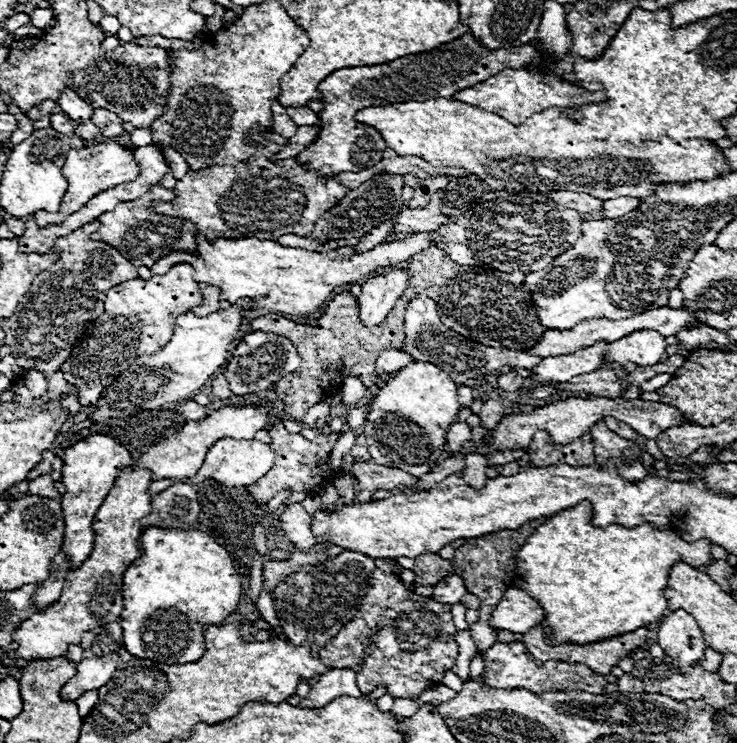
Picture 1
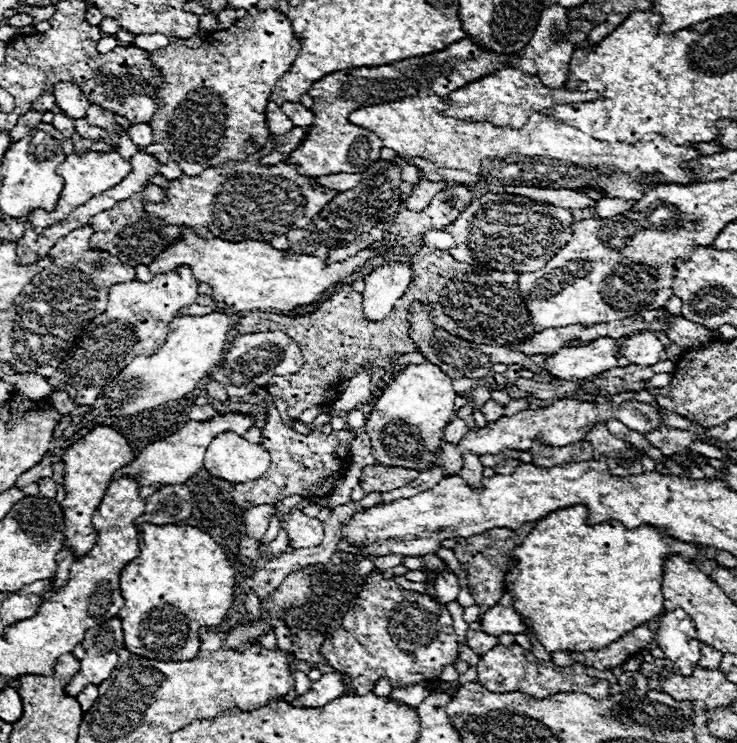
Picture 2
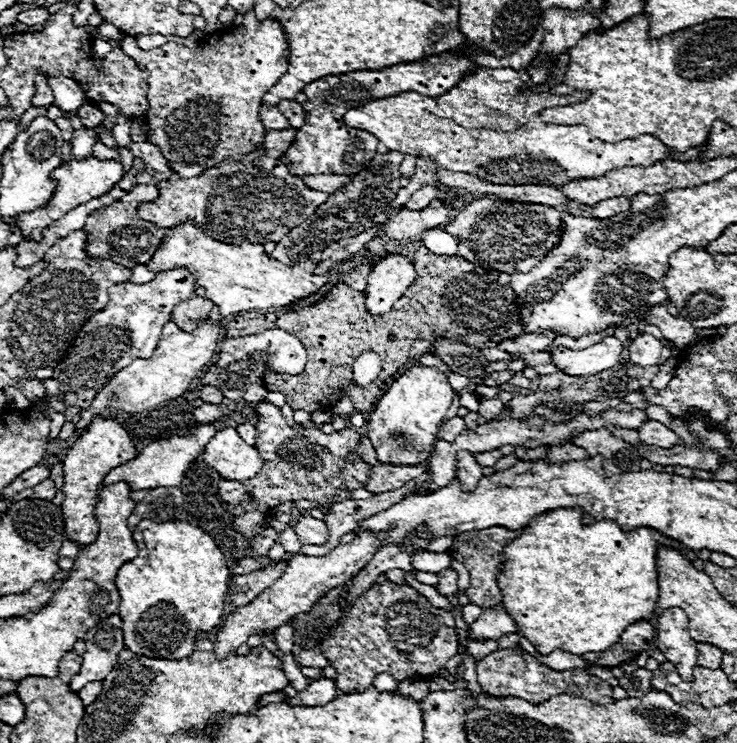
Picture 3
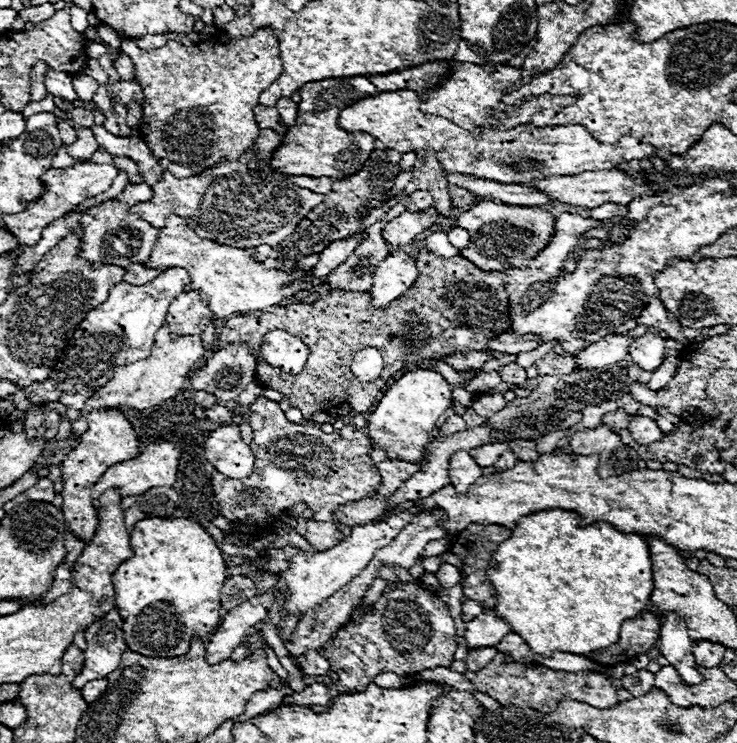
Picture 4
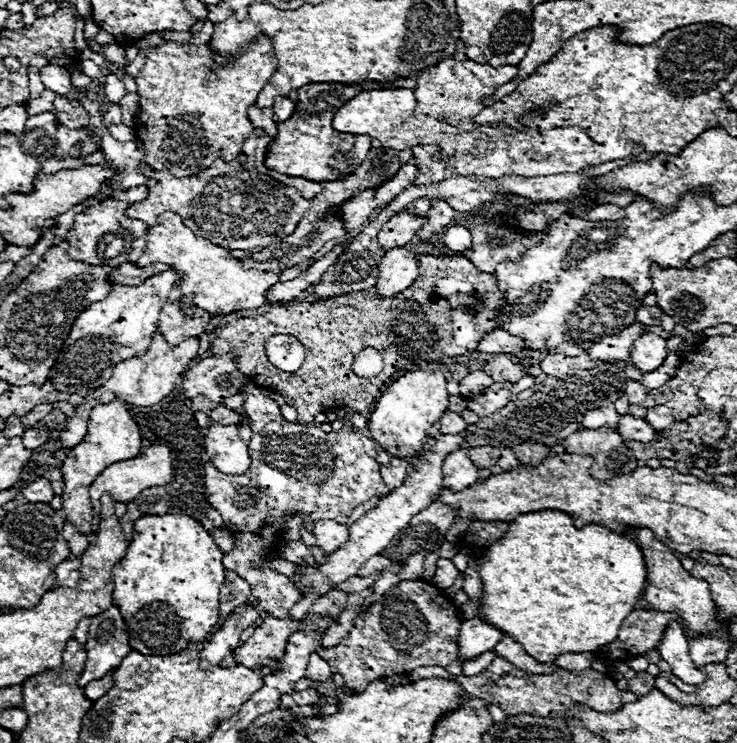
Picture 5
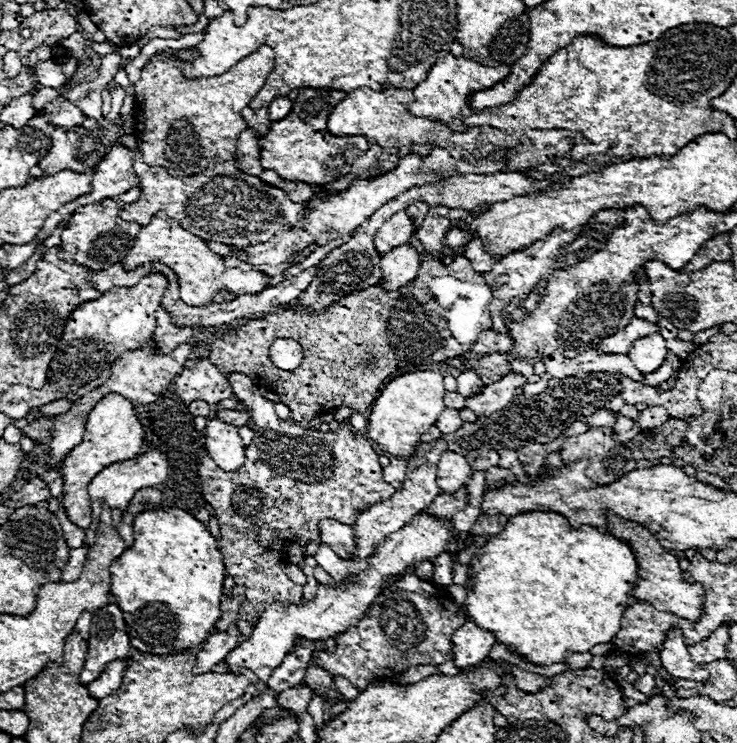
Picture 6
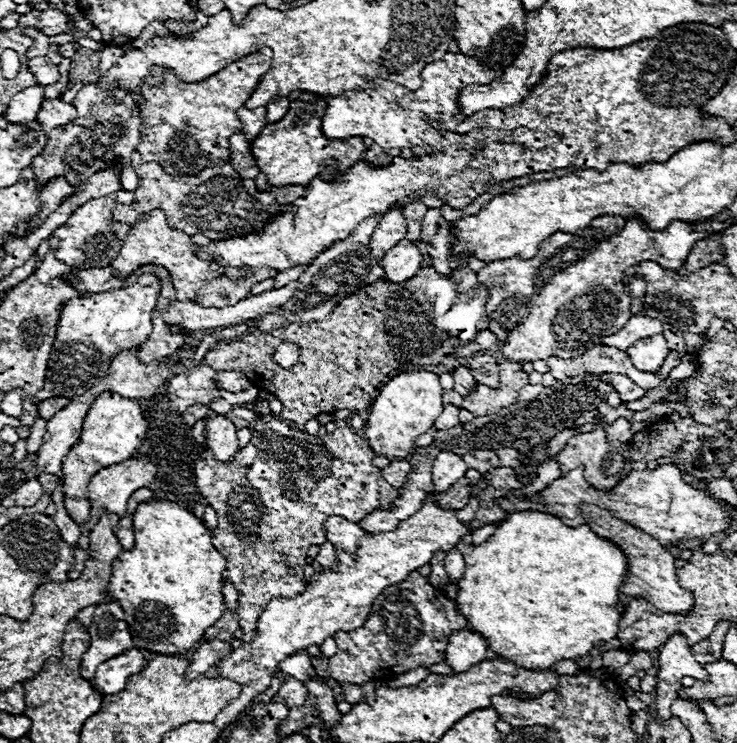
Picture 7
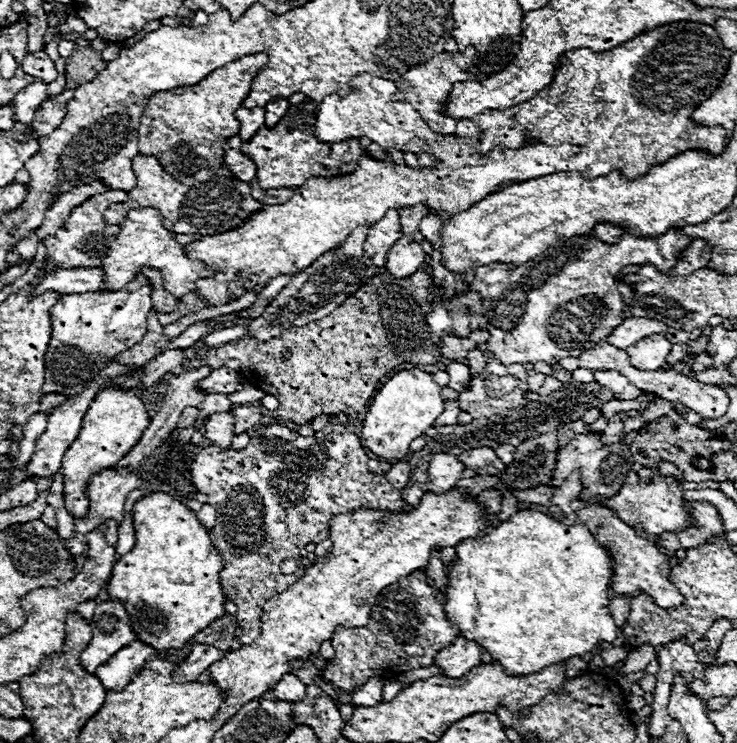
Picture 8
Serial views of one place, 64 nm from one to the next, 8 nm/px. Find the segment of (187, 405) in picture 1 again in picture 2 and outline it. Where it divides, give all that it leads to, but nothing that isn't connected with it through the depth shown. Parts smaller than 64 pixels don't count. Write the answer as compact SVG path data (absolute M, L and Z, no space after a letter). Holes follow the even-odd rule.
M192 404L192 406L188 408L188 416L190 416L190 420L206 422L206 420L214 418L216 414L218 414L218 412L216 412L210 404L204 404L204 406L196 406L196 404Z

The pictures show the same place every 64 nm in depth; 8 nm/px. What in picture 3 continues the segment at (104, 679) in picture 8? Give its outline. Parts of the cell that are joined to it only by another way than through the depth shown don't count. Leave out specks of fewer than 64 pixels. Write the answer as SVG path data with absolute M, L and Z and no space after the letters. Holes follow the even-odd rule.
M88 682L80 692L78 692L78 696L82 698L82 702L88 706L88 704L92 704L94 700L96 700L96 696L102 692L102 682Z

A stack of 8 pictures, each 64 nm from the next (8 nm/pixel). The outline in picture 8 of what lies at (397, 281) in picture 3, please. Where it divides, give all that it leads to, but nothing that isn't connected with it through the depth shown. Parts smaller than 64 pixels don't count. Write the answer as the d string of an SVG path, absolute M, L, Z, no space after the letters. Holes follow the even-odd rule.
M402 236L390 248L386 270L394 278L406 278L406 276L414 274L422 266L424 258L426 258L426 254L424 254L422 246L418 242L414 242L410 236Z

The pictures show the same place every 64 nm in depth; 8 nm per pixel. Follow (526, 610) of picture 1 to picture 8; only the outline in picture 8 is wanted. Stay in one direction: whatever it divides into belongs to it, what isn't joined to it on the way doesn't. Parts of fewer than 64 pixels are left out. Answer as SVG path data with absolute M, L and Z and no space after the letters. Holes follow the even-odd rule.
M458 636L452 646L436 654L434 664L442 670L446 678L458 680L466 676L474 666L480 664L480 654L482 654L482 648L476 642Z

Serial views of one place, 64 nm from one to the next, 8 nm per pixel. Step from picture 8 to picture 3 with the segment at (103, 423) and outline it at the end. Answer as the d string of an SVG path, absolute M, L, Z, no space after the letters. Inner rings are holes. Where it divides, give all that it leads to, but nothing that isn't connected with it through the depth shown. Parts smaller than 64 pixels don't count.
M94 416L90 420L88 430L76 440L76 444L70 448L66 458L62 460L64 466L64 502L62 502L62 512L64 512L64 524L66 524L66 534L72 542L80 546L88 546L96 540L98 534L98 522L94 516L94 508L98 502L98 488L102 484L102 478L114 468L120 466L132 458L136 458L138 452L134 448L134 442L126 428L112 418L102 418Z

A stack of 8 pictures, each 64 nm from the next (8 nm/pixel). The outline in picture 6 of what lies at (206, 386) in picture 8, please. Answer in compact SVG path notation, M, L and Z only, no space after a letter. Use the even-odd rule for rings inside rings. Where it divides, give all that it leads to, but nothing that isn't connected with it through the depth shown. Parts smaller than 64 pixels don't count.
M234 372L230 374L228 380L234 396L238 396L252 412L250 424L256 434L250 446L246 446L246 462L242 468L234 472L226 470L222 472L222 468L216 466L216 462L212 462L206 454L200 458L198 476L200 476L202 496L214 508L220 524L220 540L216 540L216 546L224 556L226 572L228 576L234 578L238 586L244 586L246 604L260 614L272 602L294 604L302 600L302 586L294 584L288 576L282 576L284 574L282 562L286 560L284 552L288 544L298 542L300 546L306 546L308 540L320 542L320 530L318 530L320 520L334 518L346 524L354 524L360 510L368 510L374 504L384 502L396 492L396 488L384 482L382 466L378 464L378 454L374 452L370 440L360 434L354 434L348 424L342 424L342 428L338 428L336 432L306 430L298 424L280 420L274 412L274 402L260 396L258 388L248 376Z

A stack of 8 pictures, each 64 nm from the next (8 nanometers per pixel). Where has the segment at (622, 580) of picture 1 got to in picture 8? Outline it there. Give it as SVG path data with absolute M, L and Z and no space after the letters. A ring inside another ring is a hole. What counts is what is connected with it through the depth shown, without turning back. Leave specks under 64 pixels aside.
M518 510L514 512L506 522L502 522L498 528L494 528L490 534L486 534L484 538L466 538L462 542L458 542L456 546L456 556L458 562L446 570L448 574L448 584L444 590L444 614L448 618L448 622L452 626L456 626L460 630L460 634L466 640L474 640L480 648L484 648L494 662L498 662L506 674L516 674L516 676L530 676L530 674L538 674L544 668L552 666L552 664L560 664L568 658L574 656L584 656L586 652L590 652L598 642L614 642L616 640L616 624L610 616L610 610L606 608L610 604L610 574L612 574L612 558L610 554L592 538L592 534L588 532L588 528L576 524L576 526L566 526L558 520L554 520L552 516L546 516L538 510Z

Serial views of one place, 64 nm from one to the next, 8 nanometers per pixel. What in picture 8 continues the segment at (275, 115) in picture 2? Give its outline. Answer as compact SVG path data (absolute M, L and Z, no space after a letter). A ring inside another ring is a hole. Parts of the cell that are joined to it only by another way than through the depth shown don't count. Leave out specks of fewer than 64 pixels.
M238 108L236 110L236 118L240 122L238 136L242 140L250 140L258 132L258 128L262 128L264 110L244 110L244 108Z

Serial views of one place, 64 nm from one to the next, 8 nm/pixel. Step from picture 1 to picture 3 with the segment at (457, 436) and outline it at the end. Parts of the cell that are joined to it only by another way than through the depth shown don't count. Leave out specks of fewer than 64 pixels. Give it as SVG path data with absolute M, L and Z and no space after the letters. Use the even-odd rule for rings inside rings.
M454 416L454 418L450 418L450 420L446 420L446 422L442 424L442 428L438 430L438 438L452 442L462 430L466 430L464 420L462 420L460 416Z

